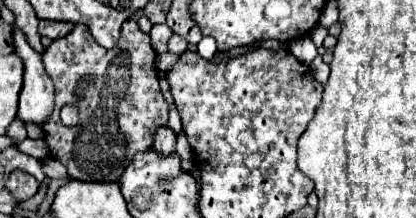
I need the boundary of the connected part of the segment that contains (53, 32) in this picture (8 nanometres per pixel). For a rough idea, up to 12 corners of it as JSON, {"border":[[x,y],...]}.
{"border":[[39,20],[39,34],[61,38],[73,28],[71,22]]}

